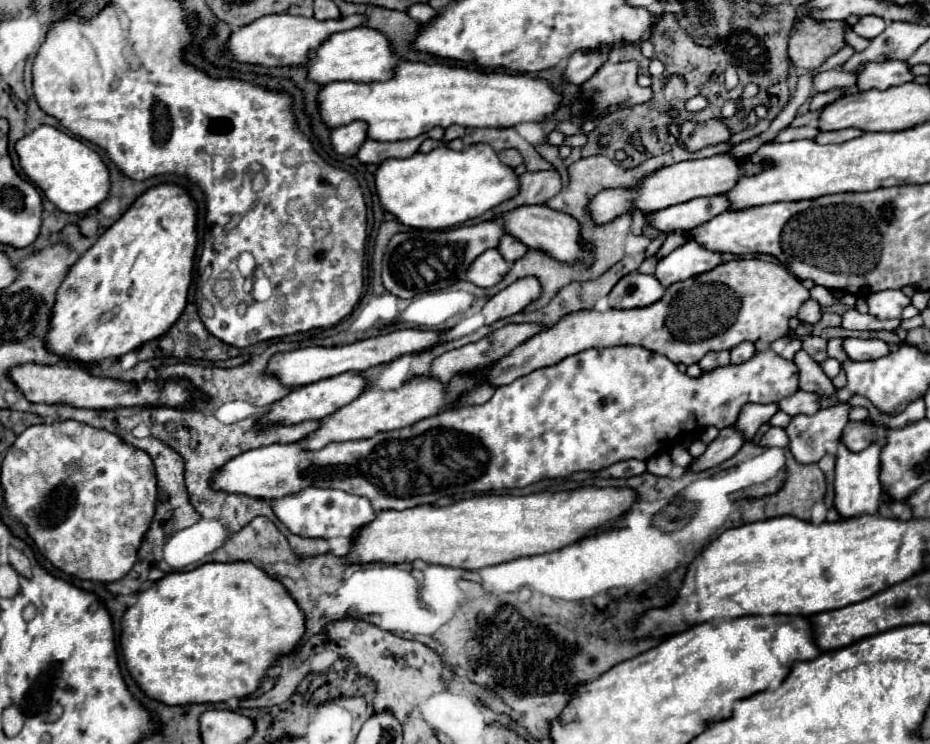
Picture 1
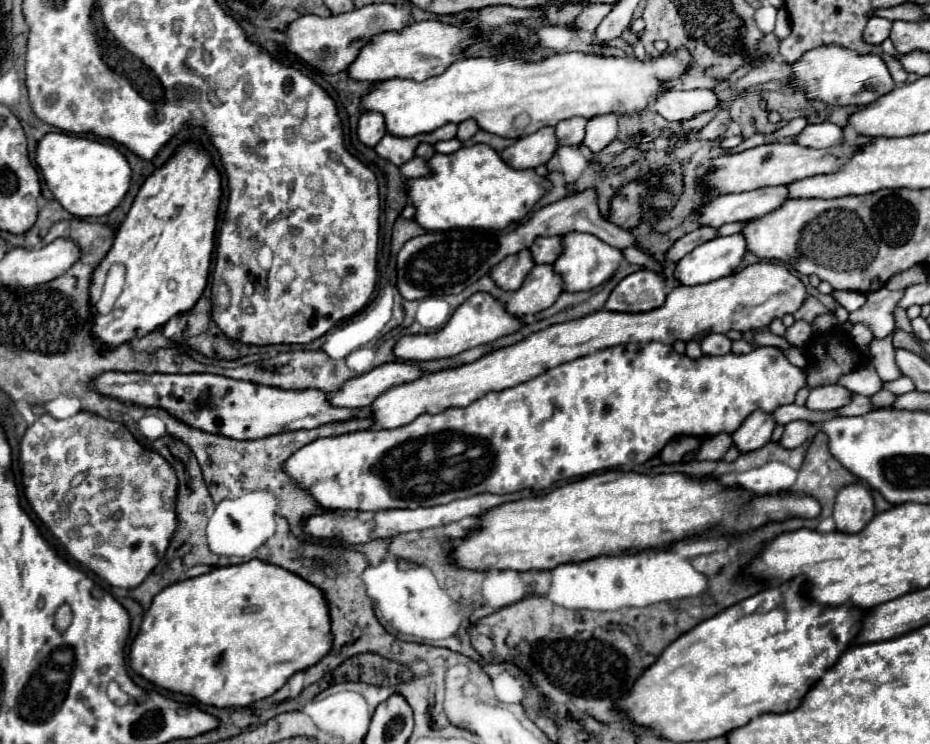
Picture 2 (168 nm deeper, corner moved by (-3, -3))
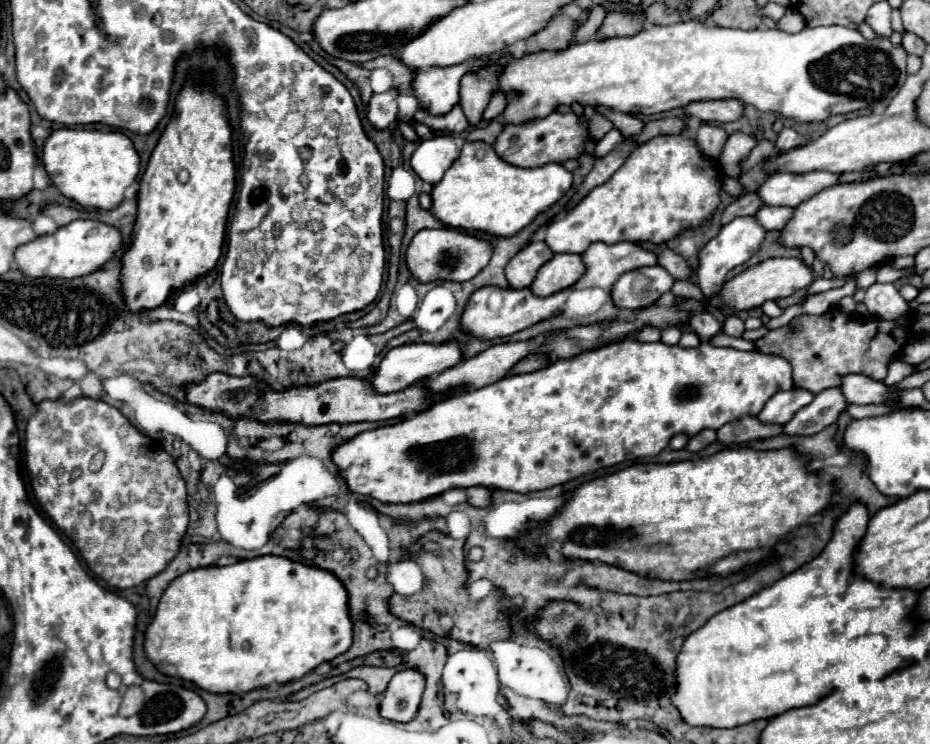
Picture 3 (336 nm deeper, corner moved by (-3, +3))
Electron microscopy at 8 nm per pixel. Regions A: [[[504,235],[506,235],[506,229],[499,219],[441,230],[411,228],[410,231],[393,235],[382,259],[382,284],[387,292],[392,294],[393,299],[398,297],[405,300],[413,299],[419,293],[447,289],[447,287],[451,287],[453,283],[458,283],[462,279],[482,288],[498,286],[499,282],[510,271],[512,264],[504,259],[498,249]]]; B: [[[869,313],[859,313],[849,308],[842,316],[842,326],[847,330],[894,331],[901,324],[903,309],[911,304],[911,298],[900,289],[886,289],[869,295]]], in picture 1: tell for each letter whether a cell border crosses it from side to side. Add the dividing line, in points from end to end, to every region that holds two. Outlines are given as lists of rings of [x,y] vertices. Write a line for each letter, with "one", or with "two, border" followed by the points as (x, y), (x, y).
A: two, border (497, 248), (493, 247), (485, 250), (466, 271), (466, 279)
B: two, border (868, 313), (882, 319), (899, 318)

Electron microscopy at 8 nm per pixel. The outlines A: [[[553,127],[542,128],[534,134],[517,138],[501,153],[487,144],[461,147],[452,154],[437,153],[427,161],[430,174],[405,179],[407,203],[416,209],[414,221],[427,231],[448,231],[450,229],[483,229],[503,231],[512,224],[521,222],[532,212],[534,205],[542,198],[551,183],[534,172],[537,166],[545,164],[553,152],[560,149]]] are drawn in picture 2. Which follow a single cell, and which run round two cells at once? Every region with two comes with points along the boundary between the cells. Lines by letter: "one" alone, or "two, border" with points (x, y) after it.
A: two, border (499, 153), (501, 159), (515, 169), (533, 169)

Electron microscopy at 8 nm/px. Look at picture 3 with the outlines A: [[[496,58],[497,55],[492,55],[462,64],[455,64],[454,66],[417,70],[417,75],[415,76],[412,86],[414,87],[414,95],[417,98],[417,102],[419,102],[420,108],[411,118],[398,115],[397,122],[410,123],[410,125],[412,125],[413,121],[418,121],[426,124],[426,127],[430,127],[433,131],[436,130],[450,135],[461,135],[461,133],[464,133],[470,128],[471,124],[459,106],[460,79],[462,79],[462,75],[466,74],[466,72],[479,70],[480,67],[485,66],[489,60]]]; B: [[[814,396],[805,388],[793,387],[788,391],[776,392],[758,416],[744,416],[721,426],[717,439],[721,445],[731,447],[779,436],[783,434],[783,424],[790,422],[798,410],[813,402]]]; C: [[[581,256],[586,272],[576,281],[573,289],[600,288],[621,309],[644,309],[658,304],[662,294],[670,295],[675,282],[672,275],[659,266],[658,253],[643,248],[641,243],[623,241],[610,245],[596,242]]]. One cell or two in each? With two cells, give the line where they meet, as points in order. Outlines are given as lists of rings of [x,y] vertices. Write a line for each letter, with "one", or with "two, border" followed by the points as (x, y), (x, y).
A: two, border (458, 104), (456, 103), (445, 113), (440, 114), (431, 113), (424, 107), (420, 107)
B: two, border (756, 416), (762, 421), (782, 424)
C: two, border (658, 265), (642, 266), (626, 271), (613, 284), (609, 295)

